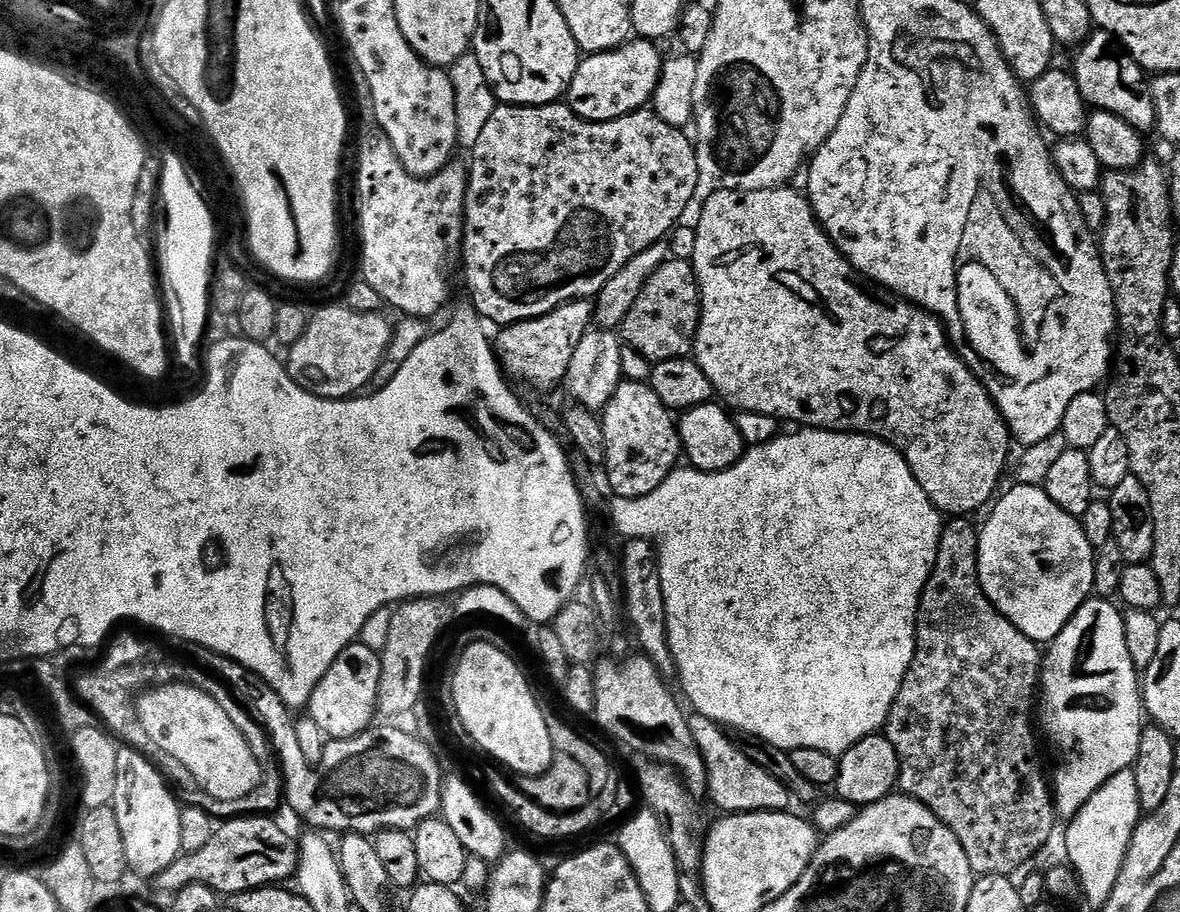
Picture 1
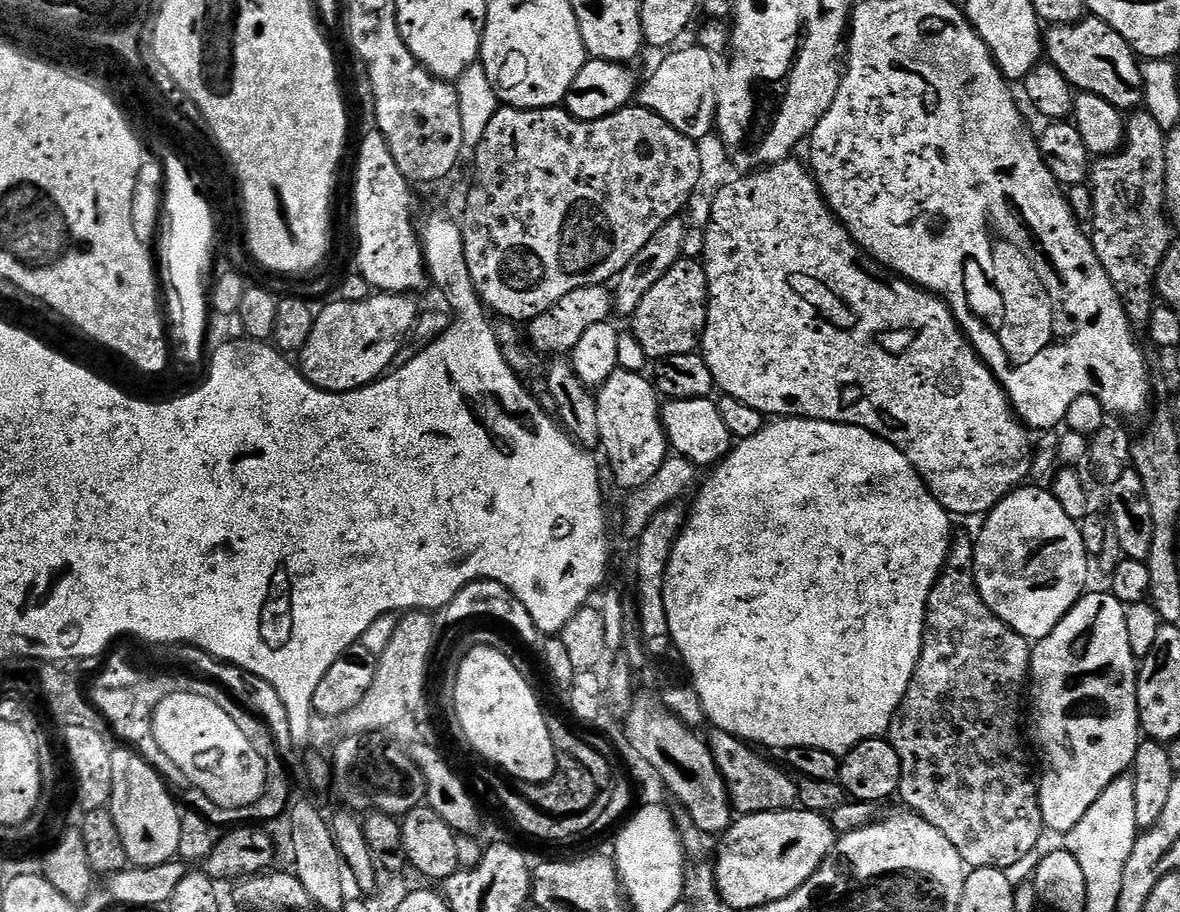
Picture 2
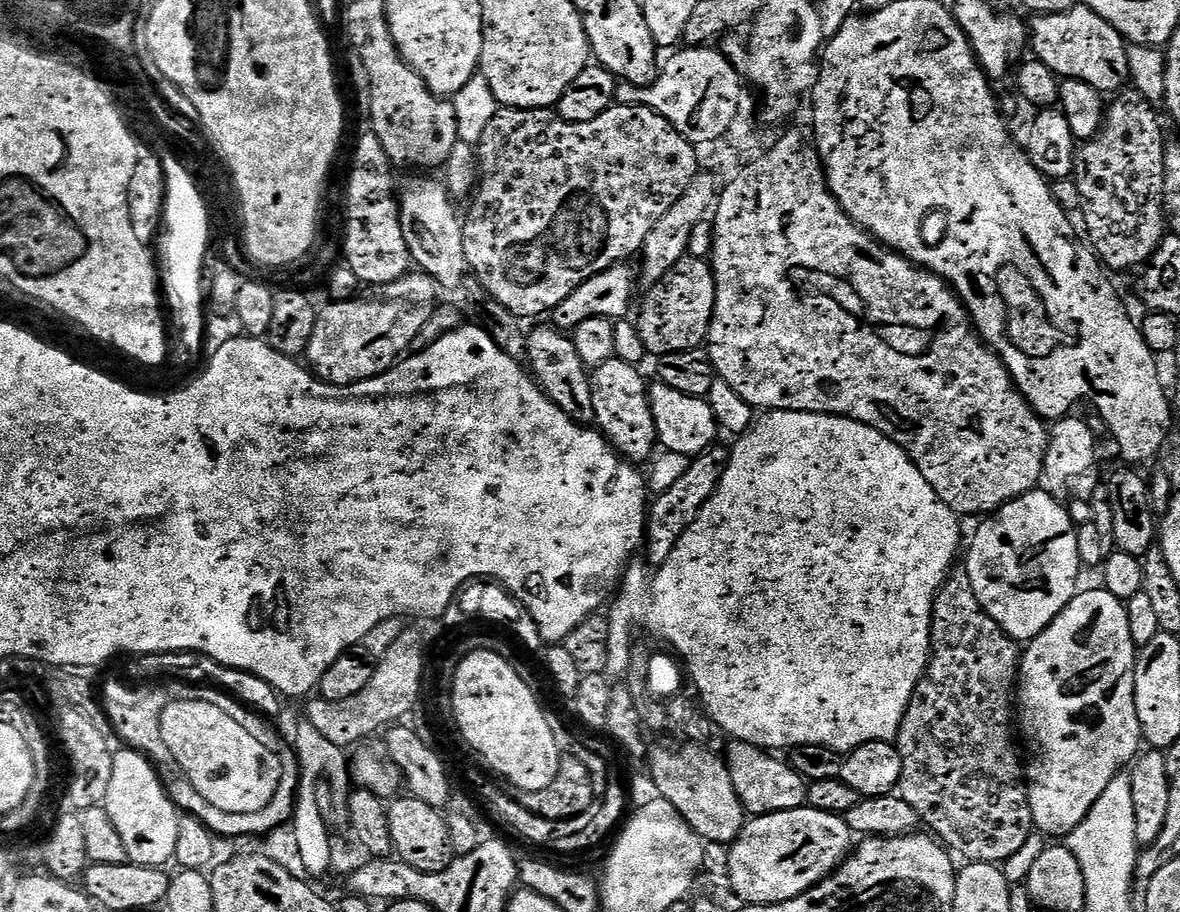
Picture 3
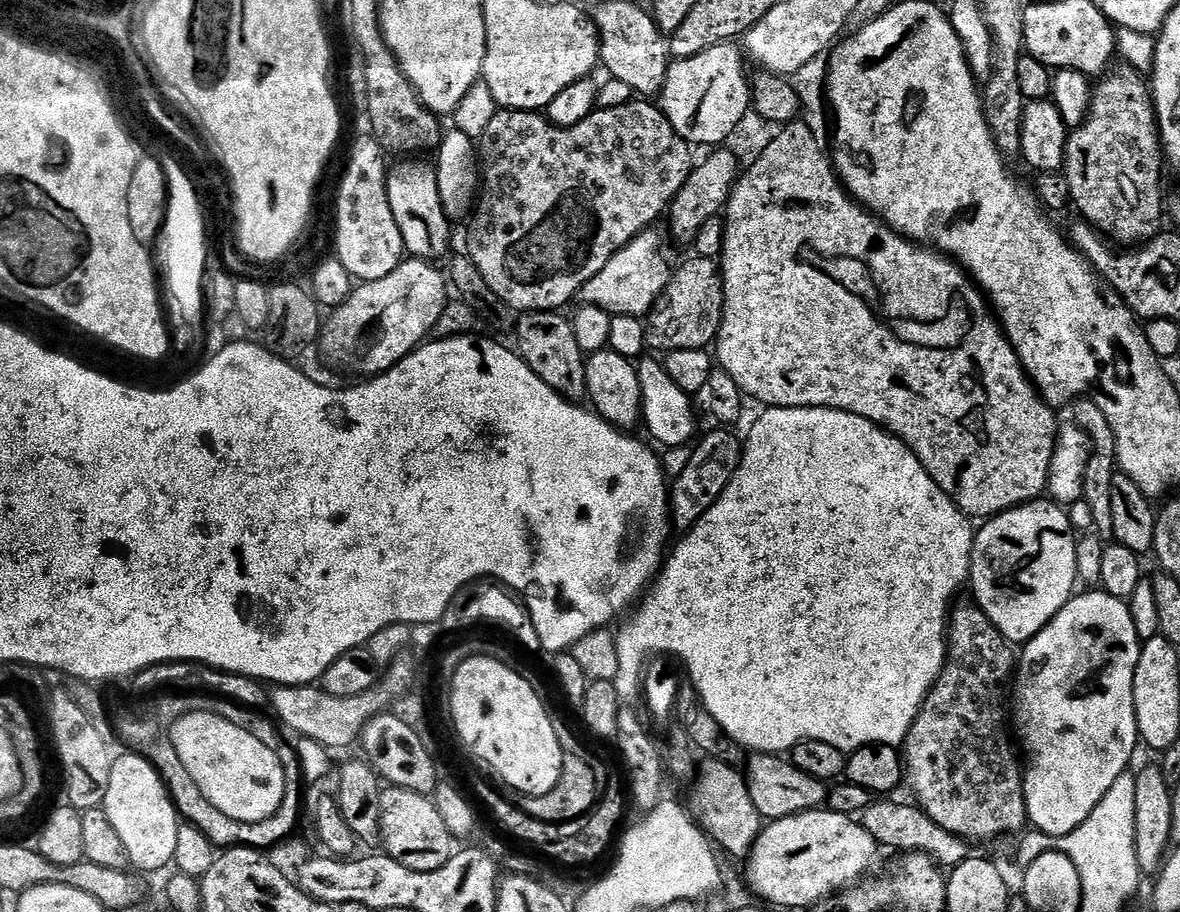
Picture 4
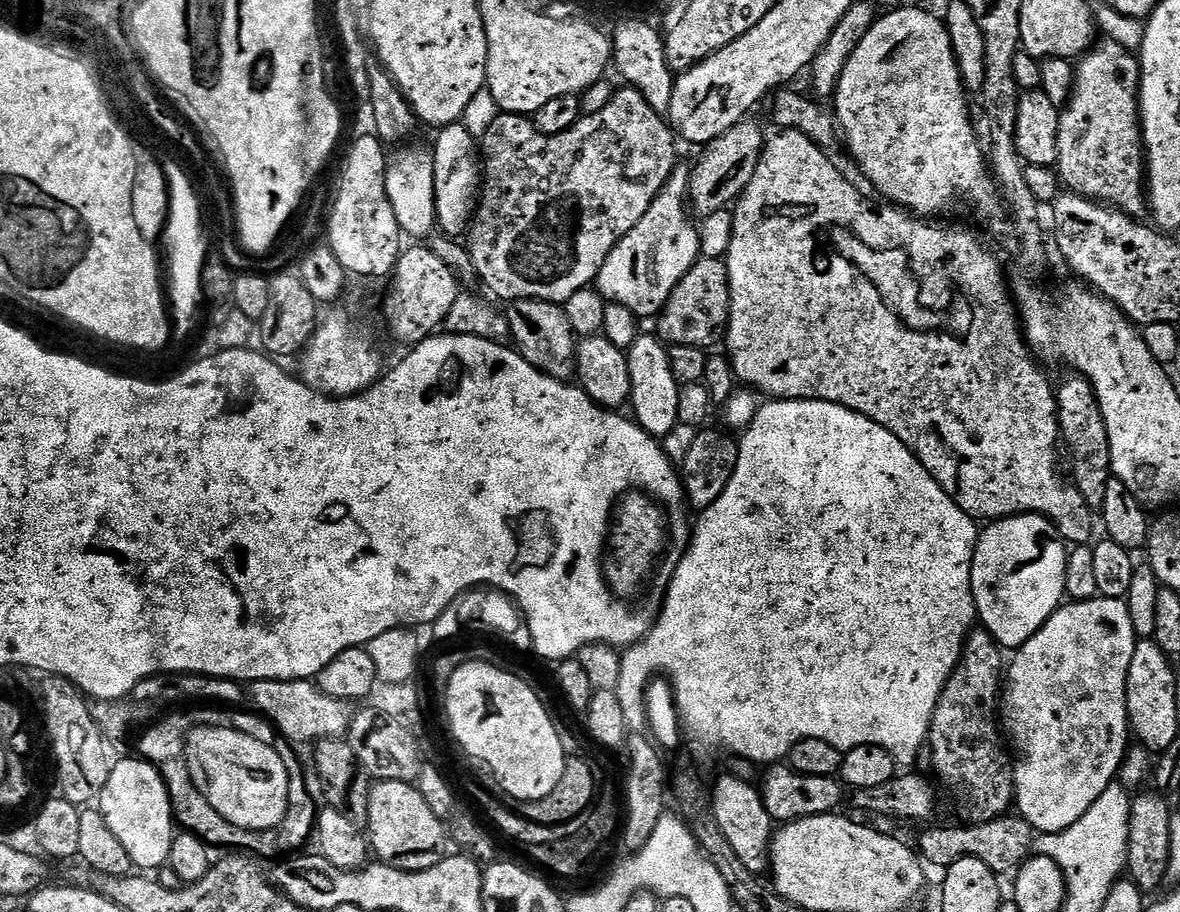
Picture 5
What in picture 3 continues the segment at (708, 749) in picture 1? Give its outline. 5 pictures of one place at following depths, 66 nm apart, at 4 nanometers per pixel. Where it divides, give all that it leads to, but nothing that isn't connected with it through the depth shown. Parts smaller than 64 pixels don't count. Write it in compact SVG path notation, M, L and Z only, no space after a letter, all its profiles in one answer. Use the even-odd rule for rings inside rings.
M729 739L726 744L726 763L734 790L744 804L745 813L765 816L782 810L803 808L808 803L809 781L794 770L787 759L778 757L771 751L754 746L745 740Z

